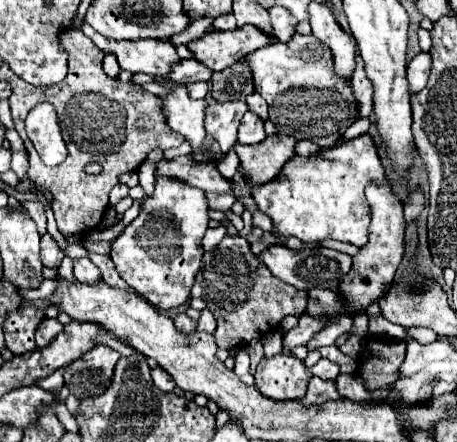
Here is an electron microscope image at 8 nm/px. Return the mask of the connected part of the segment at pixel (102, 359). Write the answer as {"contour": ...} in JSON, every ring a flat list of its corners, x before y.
{"contour":[[101,344,89,350,81,360,73,362,65,372,65,384,69,386,71,394,77,398,103,394,113,378,119,356,119,352]]}

